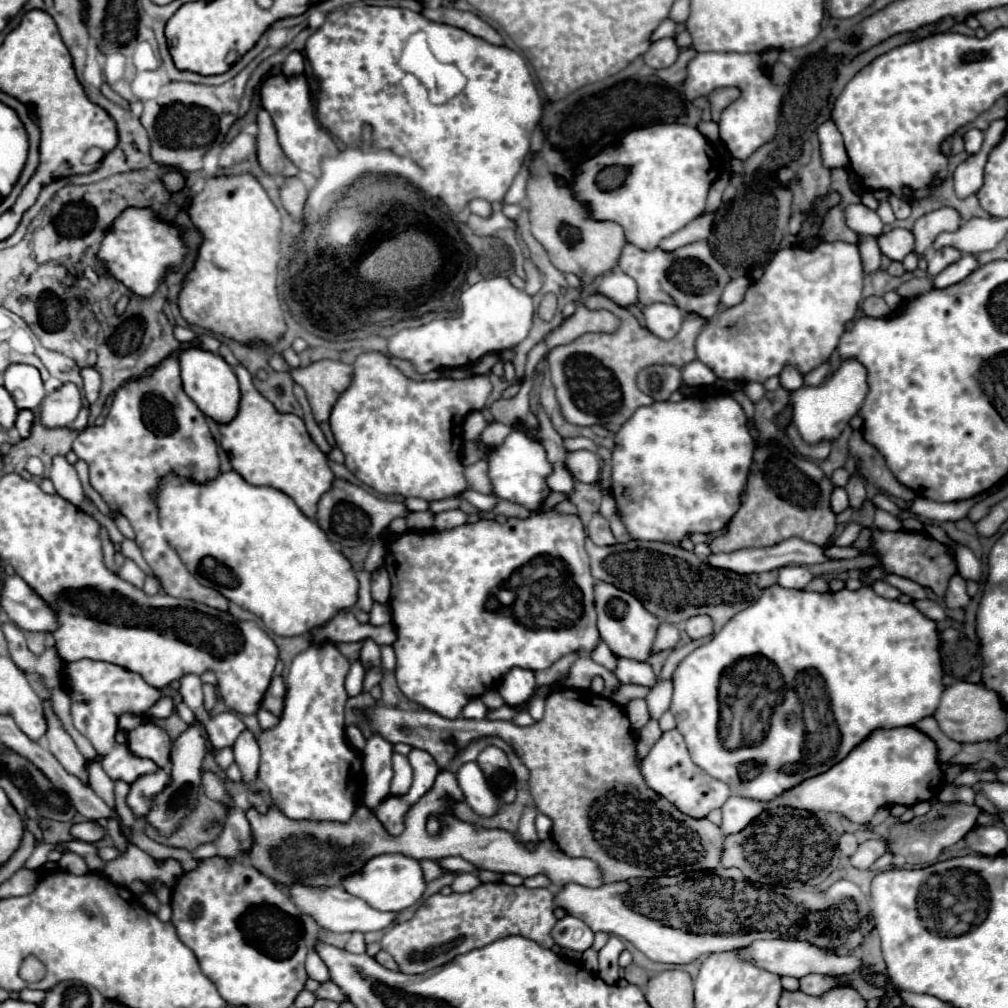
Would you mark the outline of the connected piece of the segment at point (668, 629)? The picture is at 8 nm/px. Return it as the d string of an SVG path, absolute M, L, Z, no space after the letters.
M668 622L660 624L660 628L658 628L658 636L656 636L654 646L652 646L652 654L658 654L658 652L662 652L662 650L670 650L670 648L674 648L674 646L678 644L678 640L680 640L678 626L668 624Z

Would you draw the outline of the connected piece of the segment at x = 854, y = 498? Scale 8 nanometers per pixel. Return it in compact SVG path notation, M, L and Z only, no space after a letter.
M858 472L850 478L850 482L846 486L846 492L850 496L850 506L856 508L856 510L860 510L862 504L866 502L866 490L864 490L864 484L860 482L860 474Z

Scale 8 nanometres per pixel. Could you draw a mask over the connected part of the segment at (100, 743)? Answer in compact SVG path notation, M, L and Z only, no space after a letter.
M90 658L64 664L64 676L70 680L66 692L70 696L70 714L74 728L92 742L98 756L102 758L100 760L102 770L112 780L124 780L128 784L132 784L140 776L158 772L160 768L156 766L156 762L152 762L150 758L138 758L136 754L130 754L130 748L126 744L118 744L116 732L118 732L118 718L122 714L148 712L160 700L162 692L146 684L140 674L134 674L118 664Z

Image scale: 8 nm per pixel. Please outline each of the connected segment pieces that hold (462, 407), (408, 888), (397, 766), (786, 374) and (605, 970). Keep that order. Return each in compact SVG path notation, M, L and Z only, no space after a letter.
M364 352L354 360L352 384L338 396L332 414L330 428L336 446L344 454L346 468L366 486L374 488L386 496L402 498L424 498L428 502L458 496L468 488L464 478L464 468L460 462L460 450L464 444L462 424L466 414L472 410L482 410L492 392L492 382L488 374L470 376L464 380L440 378L432 382L416 382L406 378L398 368L388 362L382 352Z
M386 854L372 858L360 874L354 874L342 882L344 890L366 900L370 906L382 912L400 912L412 904L416 904L424 890L426 890L426 880L422 874L422 866L418 860L404 856L404 854Z
M398 752L392 754L392 764L394 764L394 778L392 778L390 794L392 796L404 796L412 784L412 768L408 764L408 758L398 754Z
M786 366L786 368L780 372L780 386L786 388L788 392L802 388L802 386L804 386L802 374L800 374L794 366Z
M610 936L608 944L600 950L598 960L600 960L600 972L598 976L606 984L616 984L620 978L620 966L618 966L618 956L624 950L624 944L618 936Z

